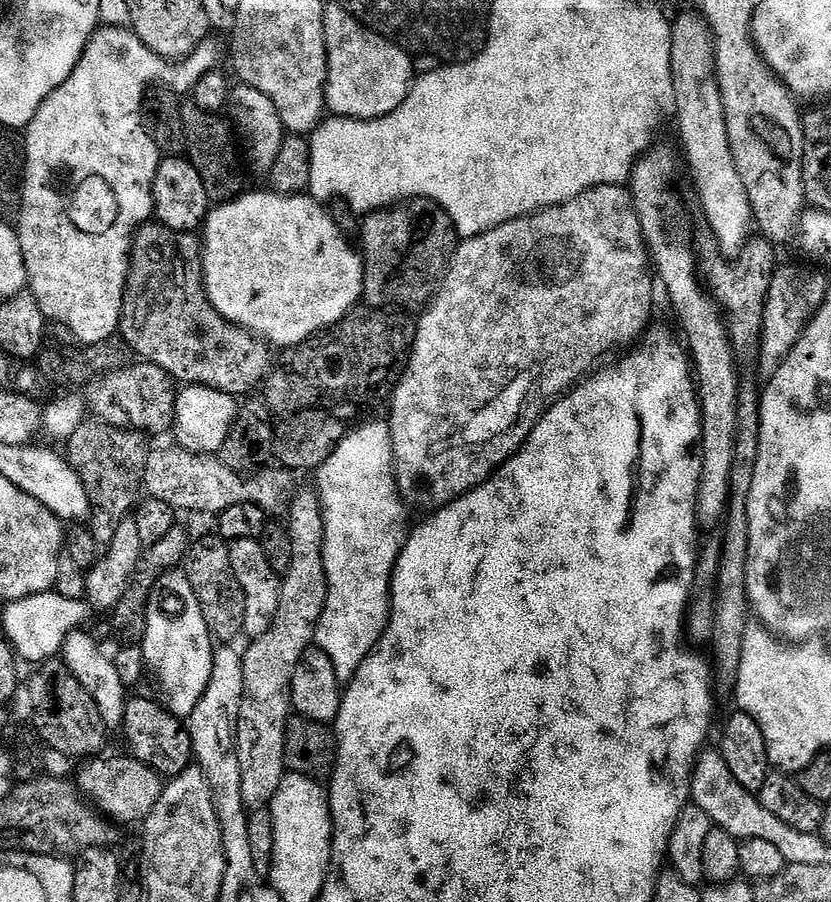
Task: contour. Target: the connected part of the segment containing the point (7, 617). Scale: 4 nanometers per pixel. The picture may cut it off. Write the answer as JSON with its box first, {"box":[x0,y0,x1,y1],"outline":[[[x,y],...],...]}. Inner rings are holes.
{"box":[4,591,94,662],"outline":[[[59,591],[40,592],[38,595],[24,596],[11,601],[4,614],[5,637],[24,661],[42,662],[58,656],[67,645],[72,633],[81,629],[91,620],[94,606],[88,599],[80,596],[72,598],[58,594]]]}

